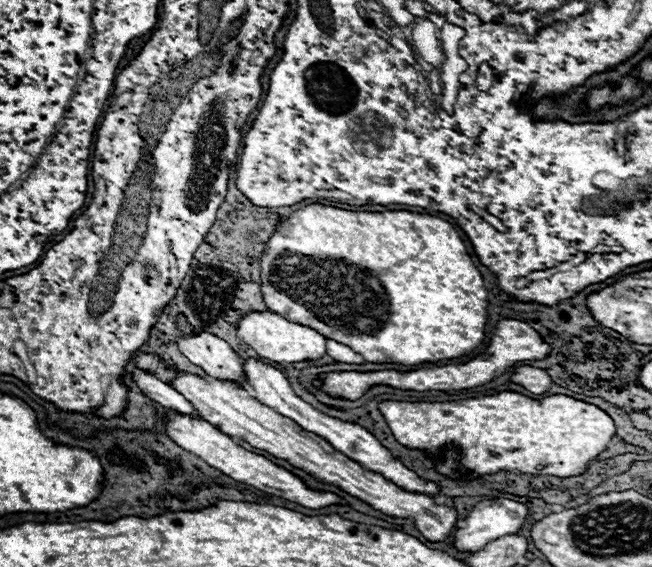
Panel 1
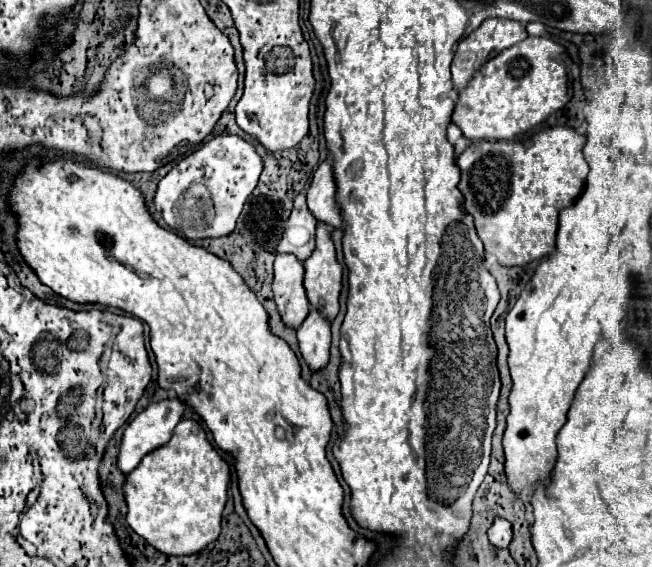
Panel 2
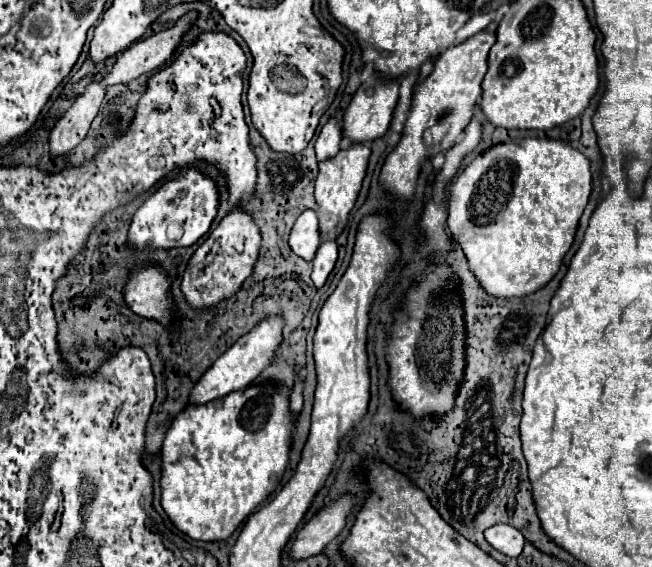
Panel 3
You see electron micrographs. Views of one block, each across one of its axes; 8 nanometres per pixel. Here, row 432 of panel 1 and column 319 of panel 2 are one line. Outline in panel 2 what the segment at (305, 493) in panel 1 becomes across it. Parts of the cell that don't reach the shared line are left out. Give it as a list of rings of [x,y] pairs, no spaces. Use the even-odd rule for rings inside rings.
[[[328,160],[322,162],[314,172],[312,184],[306,192],[306,204],[318,222],[332,226],[336,230],[342,226],[340,210],[336,208],[336,182]]]

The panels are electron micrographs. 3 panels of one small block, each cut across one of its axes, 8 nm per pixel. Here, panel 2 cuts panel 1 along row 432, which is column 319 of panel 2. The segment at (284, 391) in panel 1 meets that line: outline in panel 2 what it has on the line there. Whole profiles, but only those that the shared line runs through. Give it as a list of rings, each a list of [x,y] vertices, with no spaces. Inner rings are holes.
[[[310,312],[296,330],[298,346],[310,372],[322,370],[330,362],[330,322],[320,312]]]

